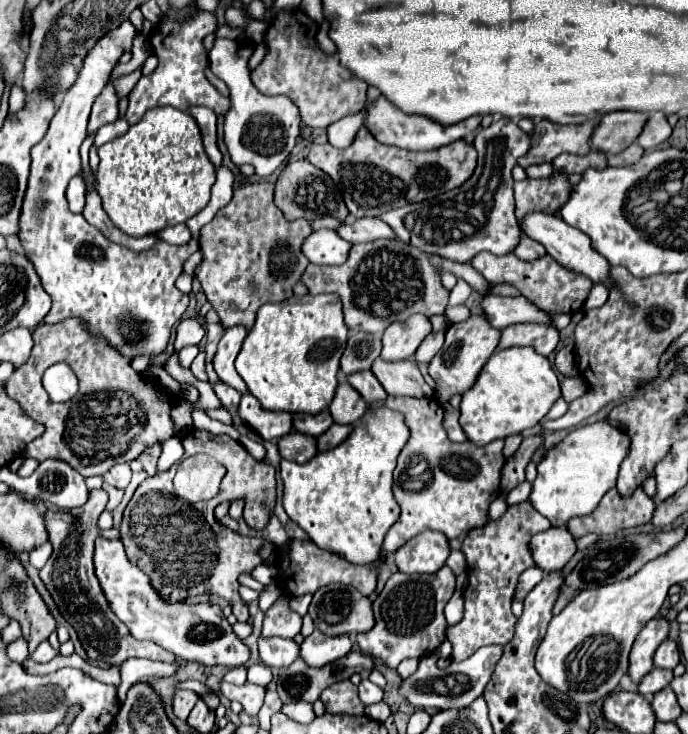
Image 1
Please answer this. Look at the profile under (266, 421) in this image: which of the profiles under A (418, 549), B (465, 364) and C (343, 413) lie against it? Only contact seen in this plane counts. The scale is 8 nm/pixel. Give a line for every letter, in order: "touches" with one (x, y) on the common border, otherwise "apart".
A: apart
B: apart
C: apart

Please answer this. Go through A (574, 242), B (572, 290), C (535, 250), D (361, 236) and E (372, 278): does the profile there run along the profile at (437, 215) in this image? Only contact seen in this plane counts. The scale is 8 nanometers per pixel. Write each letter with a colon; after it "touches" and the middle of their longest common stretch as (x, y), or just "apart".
A: touches (519, 226)
B: touches (490, 253)
C: touches (519, 242)
D: touches (389, 227)
E: touches (416, 247)

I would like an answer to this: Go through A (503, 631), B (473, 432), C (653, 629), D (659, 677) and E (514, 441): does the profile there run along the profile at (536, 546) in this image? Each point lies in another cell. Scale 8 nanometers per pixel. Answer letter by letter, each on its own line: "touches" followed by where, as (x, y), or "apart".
A: touches (531, 539)
B: apart
C: apart
D: apart
E: apart

